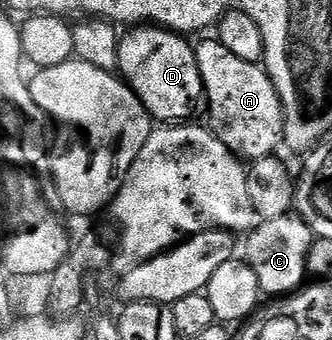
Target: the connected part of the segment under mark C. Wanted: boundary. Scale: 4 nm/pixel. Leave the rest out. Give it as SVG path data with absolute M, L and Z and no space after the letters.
M289 214L273 220L260 220L256 227L247 233L246 262L254 270L254 274L258 274L258 286L265 297L287 297L305 283L303 280L308 276L308 255L313 239L308 223L298 214Z

